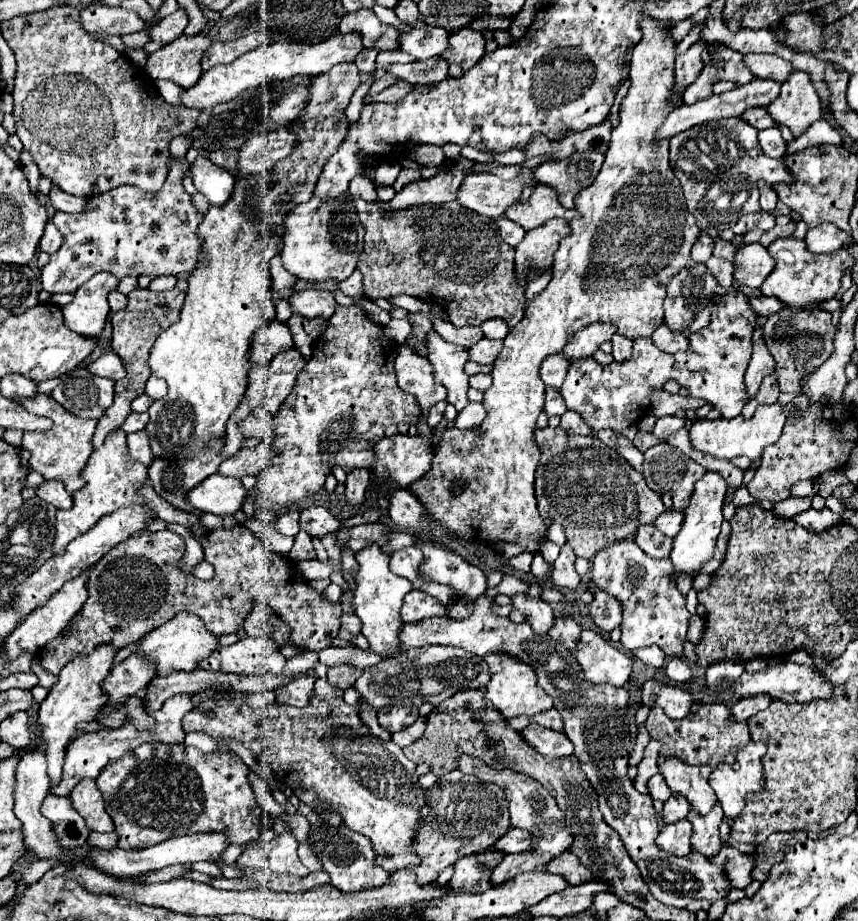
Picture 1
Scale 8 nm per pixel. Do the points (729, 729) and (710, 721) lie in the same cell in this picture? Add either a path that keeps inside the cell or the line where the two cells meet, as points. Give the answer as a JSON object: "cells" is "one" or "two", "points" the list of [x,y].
{"cells":"one","points":[[720,723]]}

